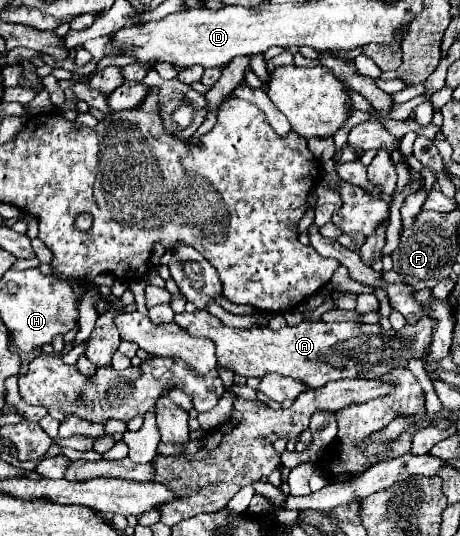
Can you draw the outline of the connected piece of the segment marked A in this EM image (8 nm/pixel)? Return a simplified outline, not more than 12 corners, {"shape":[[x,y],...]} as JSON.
{"shape":[[207,310],[177,326],[217,346],[219,370],[311,390],[427,357],[433,320],[229,328]]}

